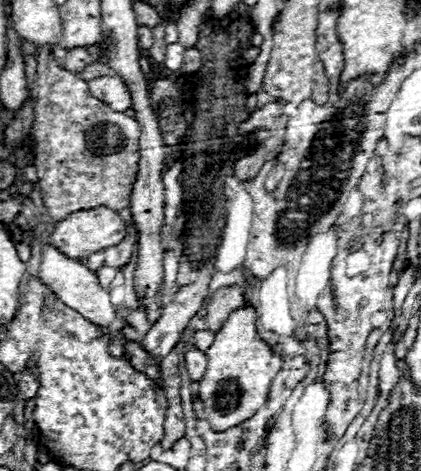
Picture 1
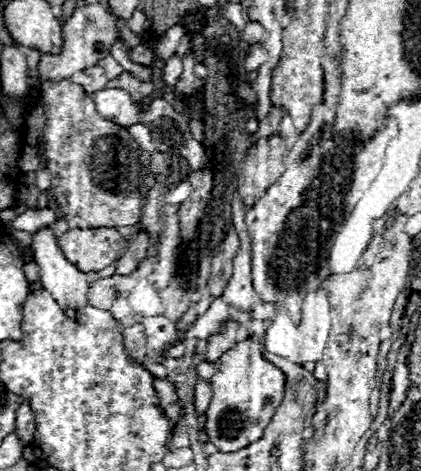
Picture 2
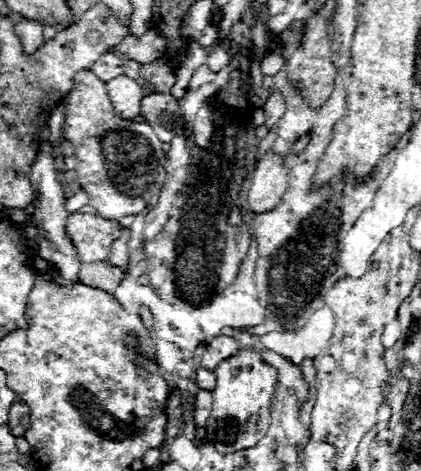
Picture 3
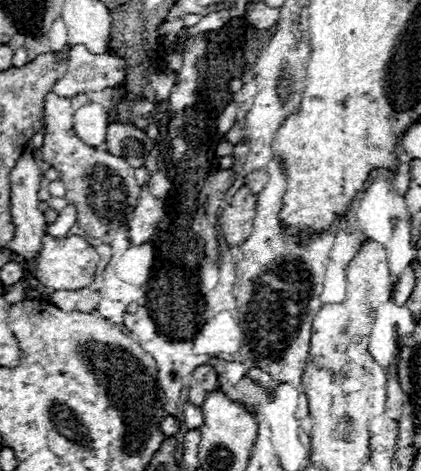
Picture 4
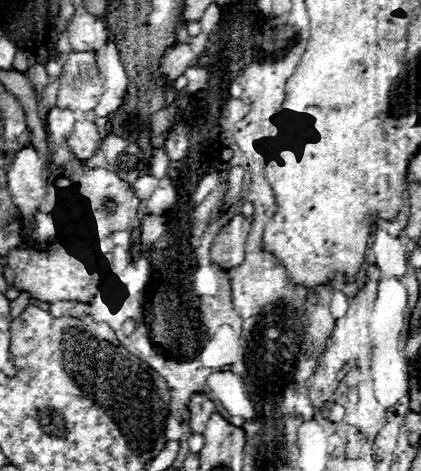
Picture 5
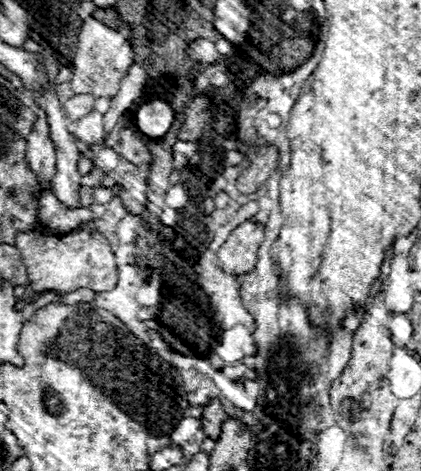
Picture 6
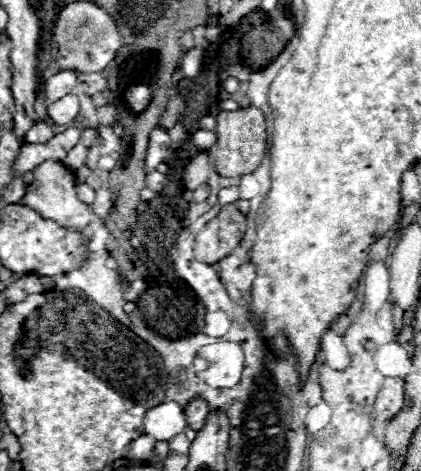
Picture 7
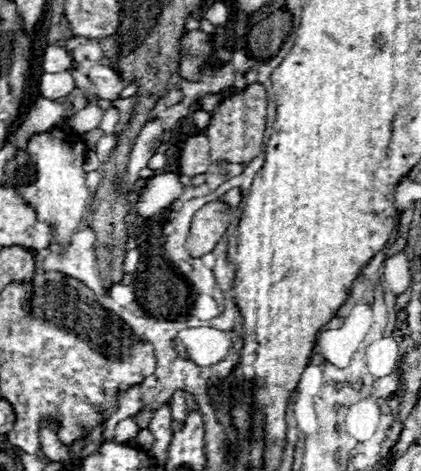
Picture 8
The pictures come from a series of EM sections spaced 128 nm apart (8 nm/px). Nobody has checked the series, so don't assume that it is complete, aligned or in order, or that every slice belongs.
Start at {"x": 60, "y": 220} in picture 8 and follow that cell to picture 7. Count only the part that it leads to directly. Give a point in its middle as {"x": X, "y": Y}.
{"x": 53, "y": 194}

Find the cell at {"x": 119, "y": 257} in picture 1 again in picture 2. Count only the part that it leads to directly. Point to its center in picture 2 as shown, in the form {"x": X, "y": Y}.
{"x": 136, "y": 254}

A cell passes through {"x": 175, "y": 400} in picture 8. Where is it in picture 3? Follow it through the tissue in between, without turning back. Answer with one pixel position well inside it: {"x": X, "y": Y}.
{"x": 223, "y": 347}

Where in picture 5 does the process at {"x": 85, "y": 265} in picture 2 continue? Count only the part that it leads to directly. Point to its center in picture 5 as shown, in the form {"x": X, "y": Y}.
{"x": 68, "y": 270}

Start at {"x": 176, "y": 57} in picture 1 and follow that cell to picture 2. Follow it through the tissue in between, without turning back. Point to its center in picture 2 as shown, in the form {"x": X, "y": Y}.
{"x": 172, "y": 68}

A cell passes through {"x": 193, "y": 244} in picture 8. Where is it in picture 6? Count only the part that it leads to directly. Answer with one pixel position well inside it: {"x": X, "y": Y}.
{"x": 238, "y": 255}

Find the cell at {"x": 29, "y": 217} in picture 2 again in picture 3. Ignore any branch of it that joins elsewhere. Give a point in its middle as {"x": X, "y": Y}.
{"x": 78, "y": 201}

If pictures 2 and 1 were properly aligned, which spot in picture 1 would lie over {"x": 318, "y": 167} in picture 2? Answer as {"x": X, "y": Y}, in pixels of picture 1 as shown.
{"x": 312, "y": 149}

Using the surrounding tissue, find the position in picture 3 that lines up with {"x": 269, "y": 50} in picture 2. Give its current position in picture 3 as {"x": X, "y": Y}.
{"x": 284, "y": 50}

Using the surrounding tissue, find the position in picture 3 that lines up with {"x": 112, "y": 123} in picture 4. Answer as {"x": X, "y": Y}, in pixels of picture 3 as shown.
{"x": 142, "y": 94}

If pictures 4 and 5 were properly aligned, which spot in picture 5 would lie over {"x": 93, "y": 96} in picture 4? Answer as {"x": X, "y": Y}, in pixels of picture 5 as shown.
{"x": 93, "y": 110}

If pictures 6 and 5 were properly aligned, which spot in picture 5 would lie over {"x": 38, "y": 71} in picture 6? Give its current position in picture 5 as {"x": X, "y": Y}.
{"x": 20, "y": 79}

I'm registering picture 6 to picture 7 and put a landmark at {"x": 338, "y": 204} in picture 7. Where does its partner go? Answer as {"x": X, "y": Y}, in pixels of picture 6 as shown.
{"x": 356, "y": 224}

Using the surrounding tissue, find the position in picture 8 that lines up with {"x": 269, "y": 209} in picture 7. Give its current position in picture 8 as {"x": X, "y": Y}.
{"x": 265, "y": 195}

